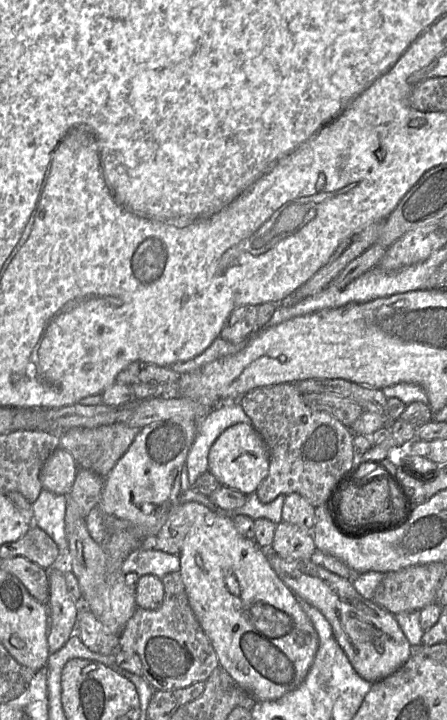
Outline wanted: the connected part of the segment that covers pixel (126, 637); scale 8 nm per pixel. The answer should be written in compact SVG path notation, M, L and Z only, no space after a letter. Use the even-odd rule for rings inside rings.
M180 571L169 573L161 580L164 586L161 607L156 610L138 607L120 634L119 648L139 656L142 676L154 691L171 691L205 682L220 664L190 607Z

